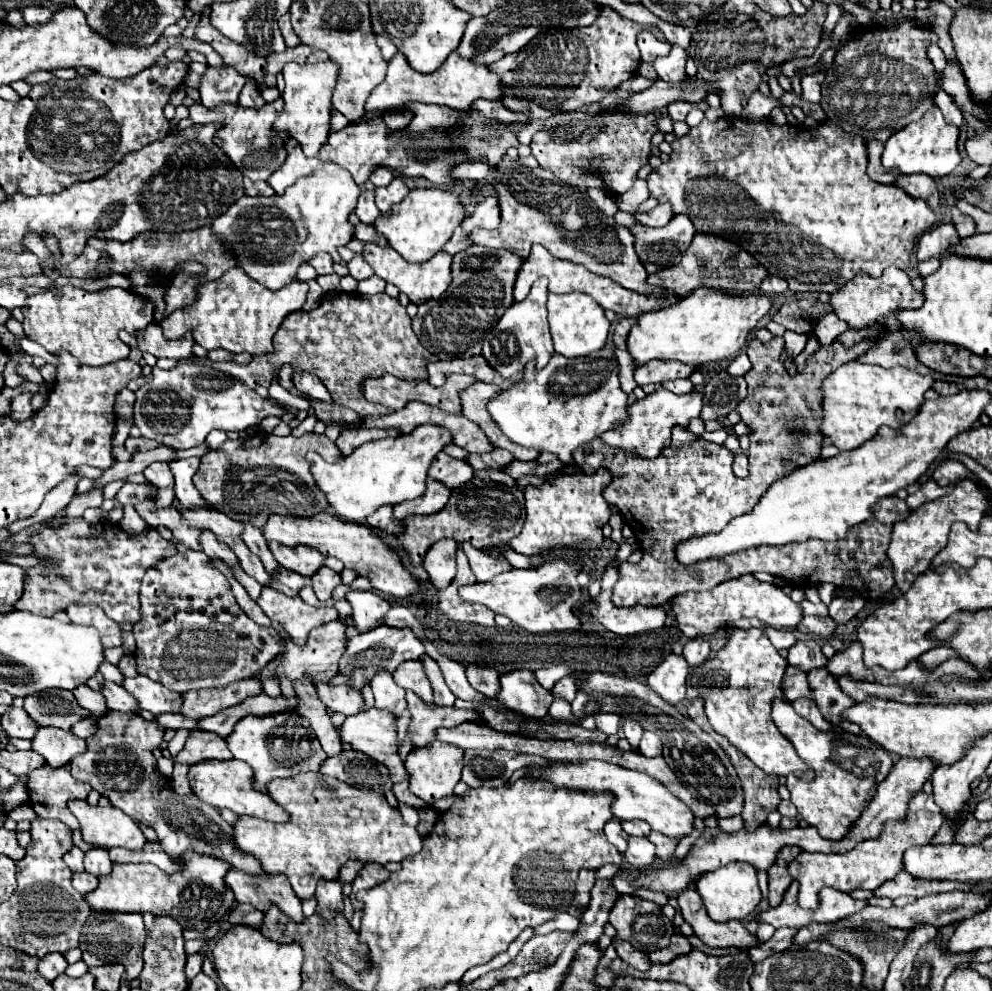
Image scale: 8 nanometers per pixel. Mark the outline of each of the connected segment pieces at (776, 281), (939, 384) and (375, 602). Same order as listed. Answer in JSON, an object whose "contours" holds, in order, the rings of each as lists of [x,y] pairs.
{"contours":[[[[767,275],[767,277],[761,281],[759,291],[765,293],[765,295],[785,293],[785,291],[787,291],[787,281],[785,281],[783,277],[777,277],[777,275]]],[[[935,380],[933,389],[943,396],[955,394],[959,392],[959,388],[956,383],[944,381],[944,380]]],[[[349,589],[345,599],[353,607],[353,621],[359,631],[369,631],[379,625],[379,619],[391,609],[391,605],[377,597],[371,591],[361,591],[361,589]]]]}

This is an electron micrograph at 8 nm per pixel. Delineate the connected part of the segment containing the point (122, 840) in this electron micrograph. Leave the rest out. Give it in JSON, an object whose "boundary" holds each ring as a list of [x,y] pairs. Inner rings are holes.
{"boundary":[[[73,799],[69,809],[79,819],[81,833],[87,843],[127,849],[141,849],[147,843],[139,825],[113,805],[99,807]]]}

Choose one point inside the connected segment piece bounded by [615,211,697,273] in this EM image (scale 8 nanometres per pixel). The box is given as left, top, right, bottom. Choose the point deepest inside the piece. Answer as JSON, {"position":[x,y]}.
{"position":[662,247]}

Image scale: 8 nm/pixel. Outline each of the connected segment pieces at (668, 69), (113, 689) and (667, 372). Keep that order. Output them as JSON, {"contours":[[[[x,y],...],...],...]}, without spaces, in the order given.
{"contours":[[[[673,45],[671,51],[669,51],[669,55],[655,59],[653,67],[655,67],[659,79],[675,83],[675,81],[681,81],[681,79],[687,77],[687,73],[685,73],[685,61],[687,61],[685,49],[681,49],[679,45]]],[[[105,683],[105,689],[103,689],[103,695],[107,699],[107,705],[109,705],[109,711],[121,711],[121,713],[139,713],[139,703],[137,699],[127,693],[123,687],[115,685],[115,683]]],[[[645,363],[635,371],[635,381],[639,385],[663,383],[669,379],[687,379],[693,371],[703,367],[687,367],[687,363]]]]}

